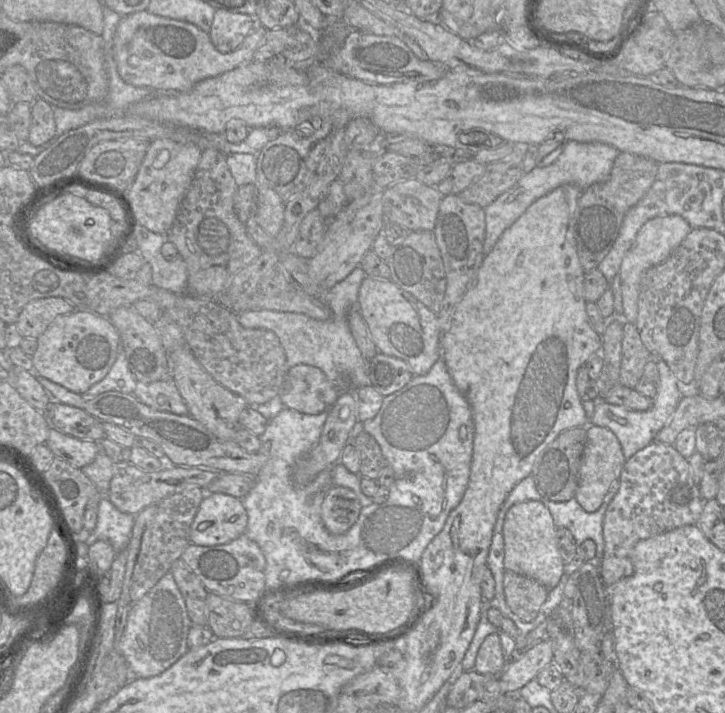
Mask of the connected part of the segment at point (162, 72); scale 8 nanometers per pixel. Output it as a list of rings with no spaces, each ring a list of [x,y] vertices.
[[[140,11],[122,16],[114,36],[114,59],[119,75],[128,84],[156,92],[187,92],[204,79],[253,61],[267,31],[257,23],[235,51],[222,53],[215,48],[209,34],[194,24]]]

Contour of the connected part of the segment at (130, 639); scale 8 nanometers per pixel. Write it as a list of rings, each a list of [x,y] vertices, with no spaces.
[[[171,572],[166,573],[154,587],[131,607],[127,624],[119,643],[131,676],[158,676],[188,651],[187,637],[191,626],[185,601]]]

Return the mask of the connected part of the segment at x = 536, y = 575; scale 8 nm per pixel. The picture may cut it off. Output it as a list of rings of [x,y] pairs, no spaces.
[[[525,501],[511,506],[504,519],[504,568],[535,579],[548,590],[559,583],[564,574],[564,561],[557,547],[553,517],[548,508],[539,501]]]

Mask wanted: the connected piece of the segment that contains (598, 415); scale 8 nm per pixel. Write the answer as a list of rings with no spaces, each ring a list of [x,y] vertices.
[[[652,354],[653,361],[659,372],[659,380],[656,383],[656,396],[652,399],[652,406],[646,411],[633,411],[628,408],[607,403],[604,400],[595,401],[595,411],[590,425],[609,429],[618,439],[626,460],[630,459],[641,449],[655,441],[656,434],[667,424],[675,413],[682,398],[677,386],[677,378],[670,370],[667,363],[658,354]]]

